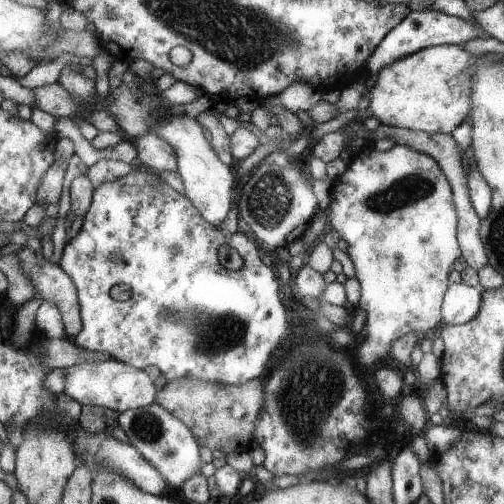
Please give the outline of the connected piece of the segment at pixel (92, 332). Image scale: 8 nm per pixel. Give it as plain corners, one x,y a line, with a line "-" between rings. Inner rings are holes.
104,181
100,183
98,186
95,187
93,192
93,198
91,201
90,209
88,213
84,216
83,219
83,226
78,235
75,238
72,238
67,244
66,248
64,248
64,252
62,252
62,258
60,260
60,267
70,276
70,279
73,280
74,286
77,288
77,297
80,299
80,306
81,306
81,322
82,322
82,331
75,337
72,341
79,347
84,348
88,351
94,351
98,353
108,352
112,358
116,358
116,361
124,362
133,368
139,369
144,371
144,368
147,366
156,366
162,375
166,378
167,381
178,381
182,378
191,378
197,379
200,381
207,381
207,382
214,382
219,384
226,384
226,385
240,385
244,384
244,382
249,382
250,380
260,378
260,376
264,376
264,372
268,370
268,366
270,366
270,354
278,348
278,344
280,342
284,342
284,339
291,338
292,330
288,328
288,324
284,322
284,304
282,304
282,300
280,300
280,284
278,284
278,278
276,278
276,274
274,274
274,270
272,268
268,268
262,260
260,260
260,250
258,250
258,246
250,240
250,236
248,234
236,232
236,234
232,234
232,236
224,236
222,234
222,230
216,230
214,226
208,224
206,220
202,220
202,216
200,212
192,206
192,202
188,200
188,198
184,198
184,196
180,196
176,190
172,190
168,184
164,184
164,186
150,186
150,184
144,184
144,186
126,186
126,184
120,184
120,182
111,181
-
221,247
230,247
232,250
236,250
238,254
242,257
244,261
244,266
242,266
242,270
238,270
238,272
233,272
232,270
227,270
220,264
218,260
218,252
-
119,284
127,284
132,292
130,298
124,302
116,302
110,296
110,290
113,286

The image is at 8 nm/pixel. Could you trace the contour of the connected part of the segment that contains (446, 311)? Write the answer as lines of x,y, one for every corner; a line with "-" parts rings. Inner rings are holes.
450,284
441,308
442,319
447,325
462,325
470,322
474,316
478,316
482,308
482,292
480,286

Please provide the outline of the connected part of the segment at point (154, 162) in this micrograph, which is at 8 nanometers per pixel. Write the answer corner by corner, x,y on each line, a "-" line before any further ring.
144,134
133,140
138,151
135,163
140,163
156,172
177,172
177,154
166,140
156,134

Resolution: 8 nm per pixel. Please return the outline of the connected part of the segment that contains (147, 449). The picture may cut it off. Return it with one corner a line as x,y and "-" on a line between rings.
153,403
146,407
126,410
126,412
119,414
118,425
146,460
150,460
150,464
162,472
162,478
168,480
169,492
180,495
180,486
190,476
200,472
204,462
200,456
200,445
190,432
190,427
170,412
166,412
162,406

